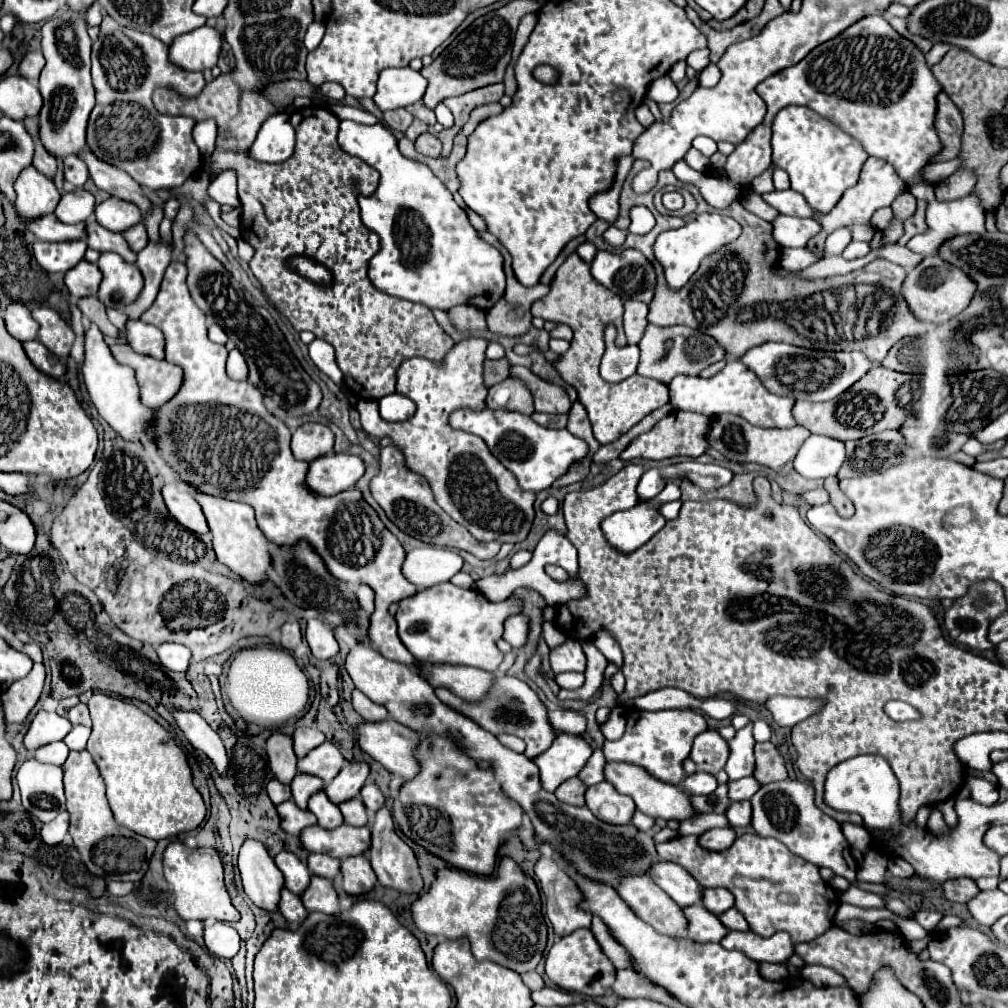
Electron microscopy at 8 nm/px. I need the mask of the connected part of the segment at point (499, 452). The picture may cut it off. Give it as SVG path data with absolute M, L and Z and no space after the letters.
M457 409L451 413L451 427L473 433L481 437L489 451L509 469L517 475L517 481L521 489L539 493L541 489L547 489L553 485L555 479L559 479L573 461L585 457L587 443L579 437L571 435L567 429L547 429L537 425L529 415L523 415L519 411L509 409Z

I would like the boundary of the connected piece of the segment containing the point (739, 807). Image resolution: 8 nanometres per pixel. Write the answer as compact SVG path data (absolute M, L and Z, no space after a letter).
M751 801L733 803L725 815L733 827L749 827L751 825Z

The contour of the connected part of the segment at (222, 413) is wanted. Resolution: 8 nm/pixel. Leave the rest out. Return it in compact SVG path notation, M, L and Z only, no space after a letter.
M161 237L158 242L150 240L147 247L139 251L137 267L143 273L145 287L139 299L127 307L127 315L131 319L137 319L145 311L141 315L141 321L157 325L165 335L165 341L167 341L165 359L183 367L185 371L183 389L179 389L179 393L167 405L159 407L159 425L155 425L153 433L157 439L157 449L159 449L161 459L179 475L179 479L203 489L203 493L211 493L213 497L227 497L231 501L241 501L241 503L251 505L255 511L259 529L271 543L293 545L293 541L305 539L315 547L315 551L323 557L323 561L327 561L327 569L331 569L335 577L339 577L341 581L351 581L355 585L367 583L375 591L375 613L371 615L371 629L369 629L369 637L373 645L379 649L383 657L413 667L415 657L401 643L397 635L395 615L389 613L389 607L393 603L415 593L415 585L401 573L401 565L407 555L403 545L381 523L379 515L363 499L363 493L359 489L347 489L337 495L323 497L323 495L313 493L307 487L305 475L307 475L309 463L293 457L289 449L291 431L287 429L283 421L279 421L275 415L267 411L267 407L263 405L263 395L255 385L251 385L249 381L233 381L227 377L225 373L227 349L225 345L217 345L209 341L205 315L191 301L191 294L186 283L187 268L182 262L171 262L171 254L172 246Z

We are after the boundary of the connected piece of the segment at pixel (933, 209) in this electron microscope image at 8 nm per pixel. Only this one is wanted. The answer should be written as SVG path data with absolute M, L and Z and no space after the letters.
M923 182L909 190L916 199L921 198L927 201L927 225L929 231L923 235L915 235L907 247L921 255L935 255L935 249L947 241L947 237L953 237L957 233L983 233L985 231L985 209L981 205L981 199L975 193L969 193L967 197L955 199L955 201L937 201L935 197L935 186Z

